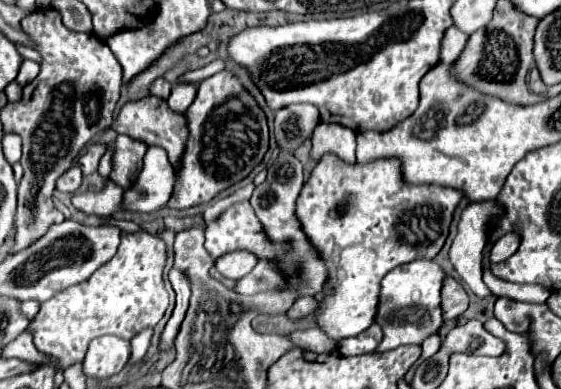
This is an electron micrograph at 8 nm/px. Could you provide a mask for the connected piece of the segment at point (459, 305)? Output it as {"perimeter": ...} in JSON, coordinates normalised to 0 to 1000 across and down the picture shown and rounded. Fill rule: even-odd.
{"perimeter":[[[806,710],[795,715],[788,740],[788,802],[791,823],[813,823],[824,812],[834,792],[834,756],[824,740],[820,725],[813,725]]]}

